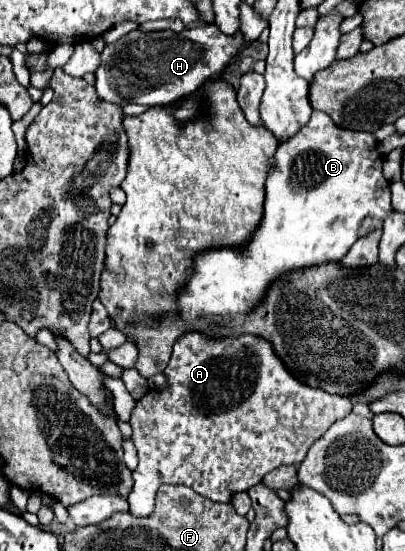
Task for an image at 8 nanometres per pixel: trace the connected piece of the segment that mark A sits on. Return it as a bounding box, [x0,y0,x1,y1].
[129,331,351,517]

